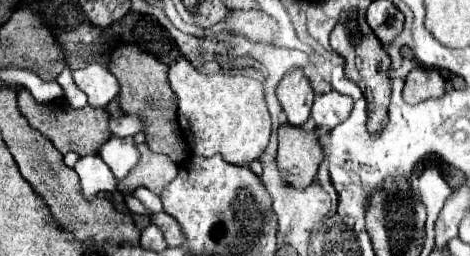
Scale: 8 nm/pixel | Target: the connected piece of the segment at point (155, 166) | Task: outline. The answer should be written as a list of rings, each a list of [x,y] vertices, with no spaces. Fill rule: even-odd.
[[[139,144],[141,160],[139,164],[117,184],[119,192],[133,192],[137,186],[145,186],[155,194],[161,194],[163,188],[177,176],[177,166],[171,158],[155,154],[147,144]]]

